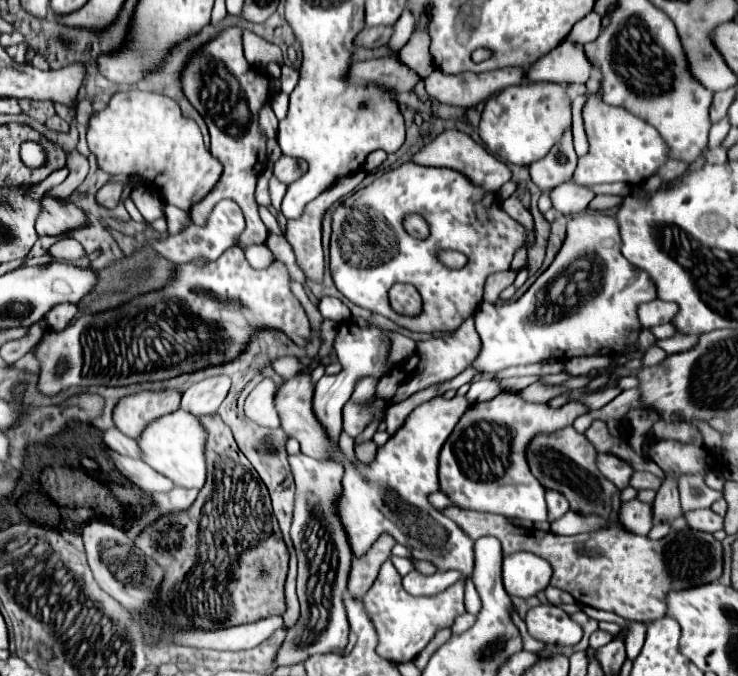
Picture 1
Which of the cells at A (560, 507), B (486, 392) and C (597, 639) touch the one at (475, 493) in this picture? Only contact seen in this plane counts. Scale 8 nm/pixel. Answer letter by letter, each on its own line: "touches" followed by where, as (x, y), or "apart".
A: touches (546, 505)
B: touches (488, 400)
C: apart

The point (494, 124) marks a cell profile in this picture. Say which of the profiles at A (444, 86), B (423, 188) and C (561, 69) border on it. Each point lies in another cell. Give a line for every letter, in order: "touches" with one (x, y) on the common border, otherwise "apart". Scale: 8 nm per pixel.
A: touches (505, 88)
B: apart
C: touches (549, 81)

